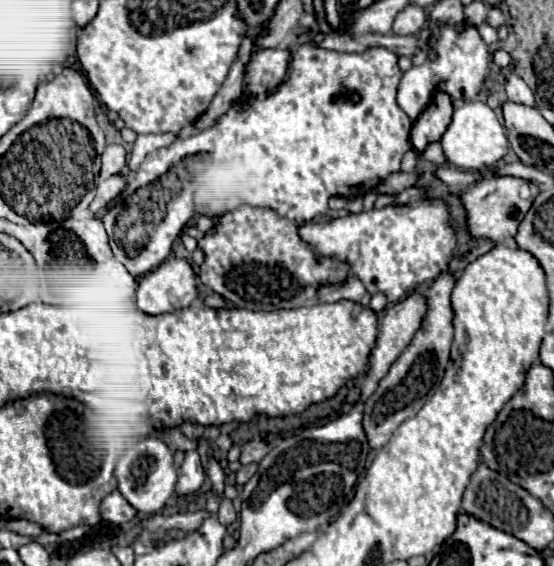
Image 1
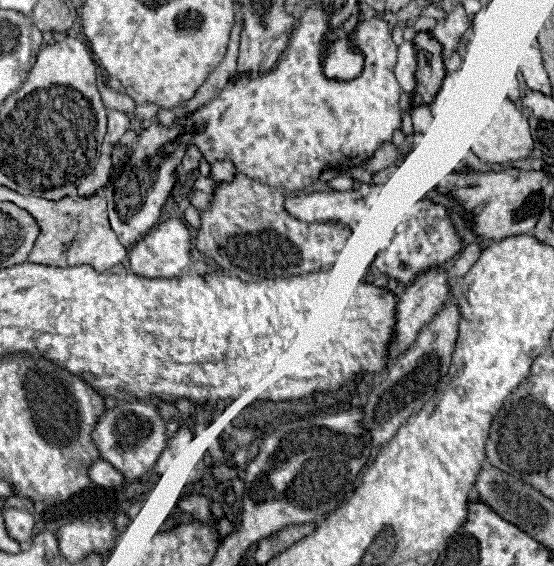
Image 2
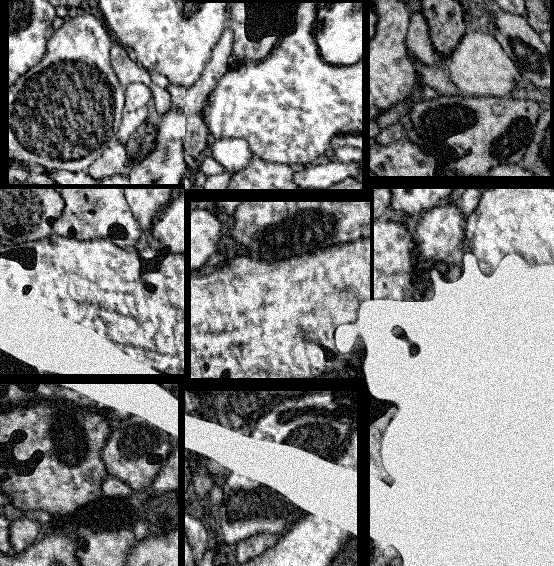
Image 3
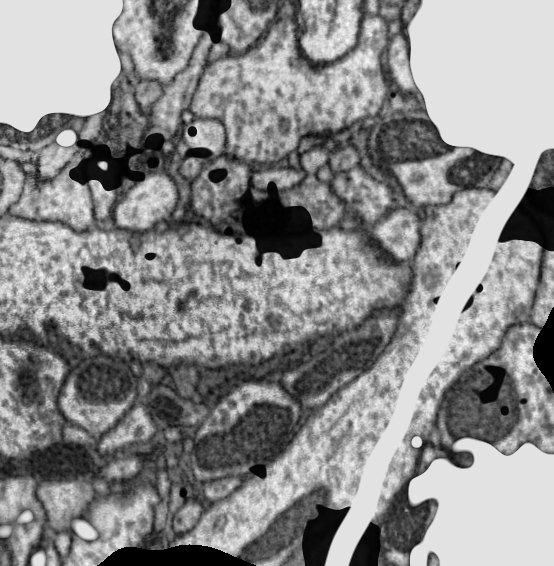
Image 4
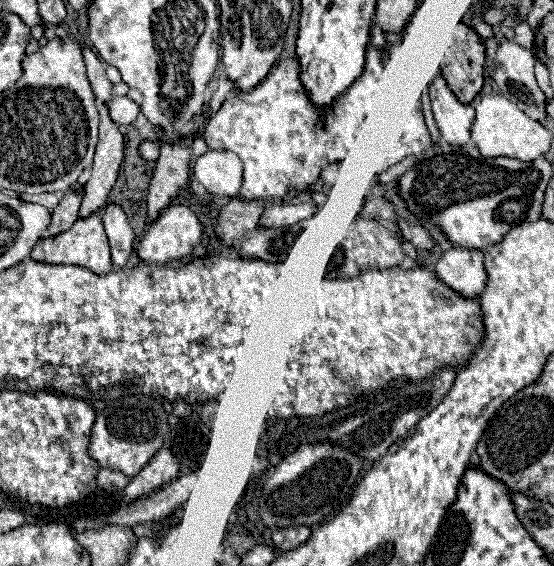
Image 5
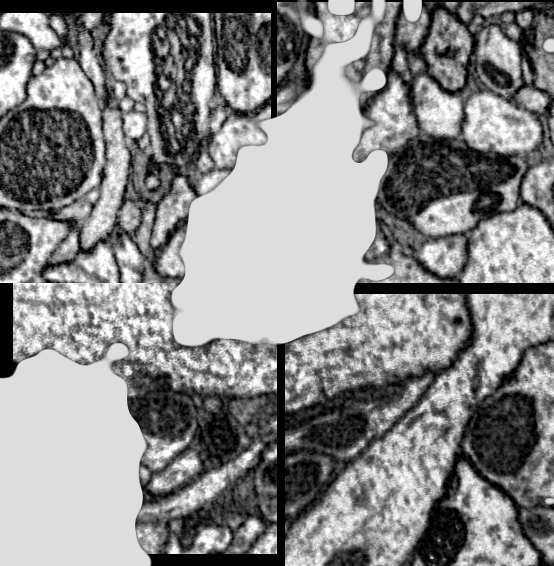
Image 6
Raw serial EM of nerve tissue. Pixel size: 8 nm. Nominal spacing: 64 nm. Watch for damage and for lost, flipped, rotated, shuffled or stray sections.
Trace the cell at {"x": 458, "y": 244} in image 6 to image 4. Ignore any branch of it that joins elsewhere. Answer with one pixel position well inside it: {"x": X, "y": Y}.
{"x": 400, "y": 232}

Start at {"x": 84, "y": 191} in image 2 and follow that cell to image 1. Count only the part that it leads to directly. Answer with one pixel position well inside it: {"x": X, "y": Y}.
{"x": 106, "y": 192}

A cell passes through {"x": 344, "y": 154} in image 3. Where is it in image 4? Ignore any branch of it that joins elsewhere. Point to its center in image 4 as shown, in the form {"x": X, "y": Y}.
{"x": 223, "y": 193}

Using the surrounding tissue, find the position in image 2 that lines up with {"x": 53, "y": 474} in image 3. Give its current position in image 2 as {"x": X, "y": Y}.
{"x": 43, "y": 457}

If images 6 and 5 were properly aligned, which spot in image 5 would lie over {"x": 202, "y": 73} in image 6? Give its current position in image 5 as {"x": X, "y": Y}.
{"x": 203, "y": 57}

